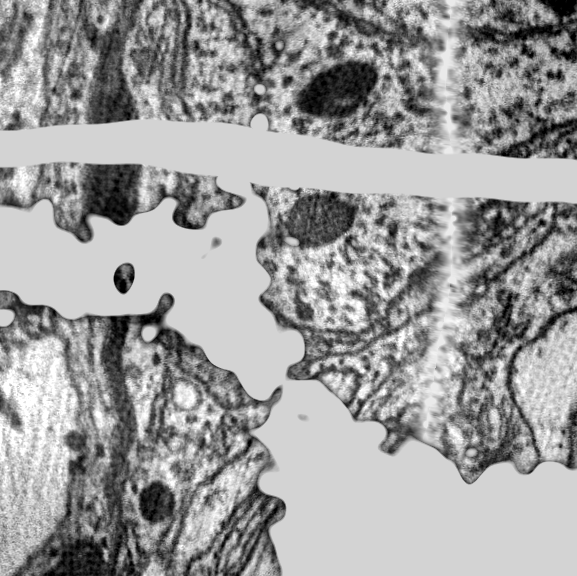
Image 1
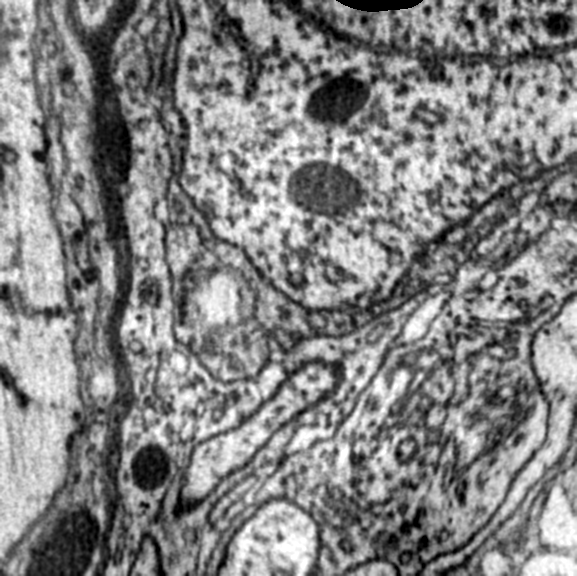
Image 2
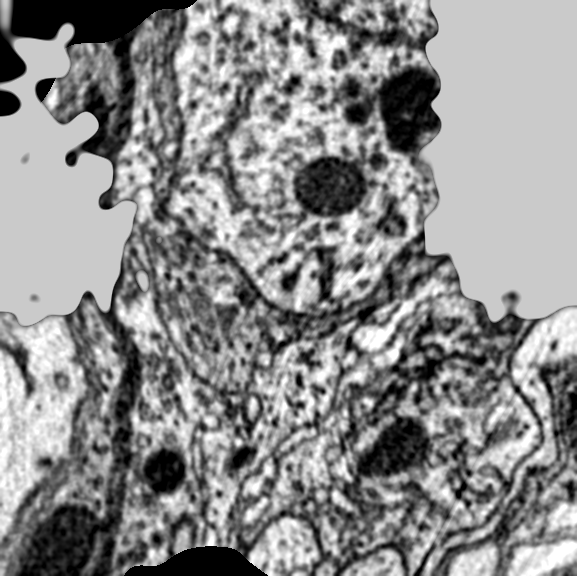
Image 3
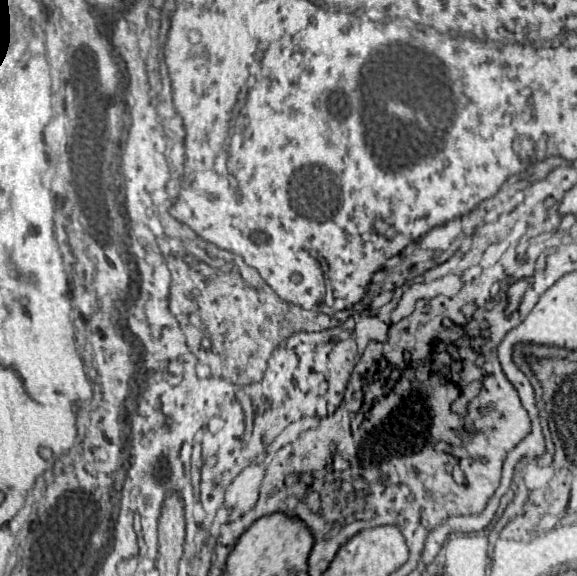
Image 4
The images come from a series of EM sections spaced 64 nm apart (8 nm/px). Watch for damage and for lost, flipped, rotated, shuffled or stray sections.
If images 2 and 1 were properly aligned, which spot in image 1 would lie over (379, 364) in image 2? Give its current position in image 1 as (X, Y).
(381, 378)

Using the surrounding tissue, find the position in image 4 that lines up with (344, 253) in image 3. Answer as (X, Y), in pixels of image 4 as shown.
(338, 260)

